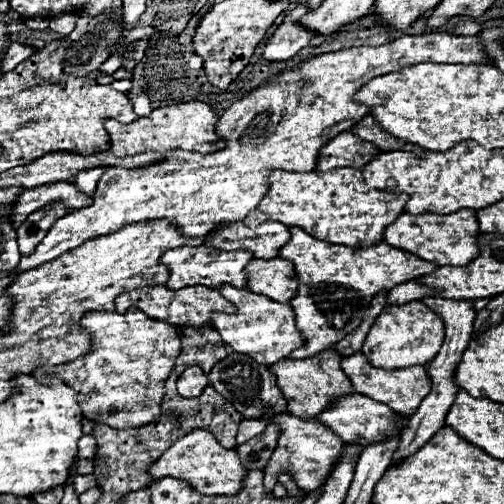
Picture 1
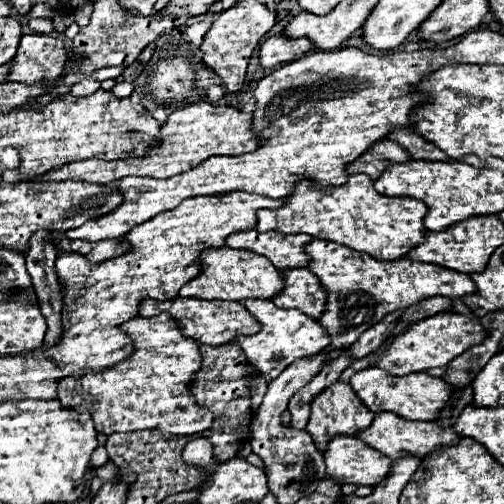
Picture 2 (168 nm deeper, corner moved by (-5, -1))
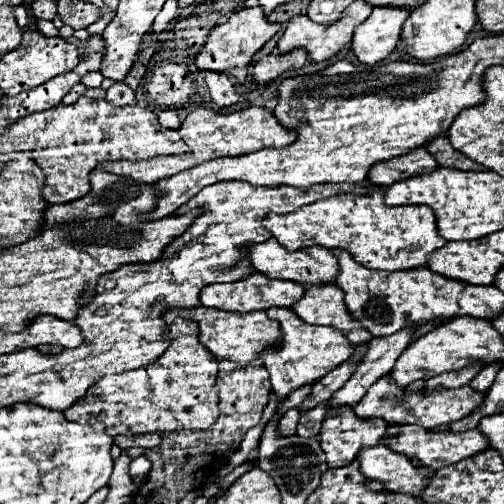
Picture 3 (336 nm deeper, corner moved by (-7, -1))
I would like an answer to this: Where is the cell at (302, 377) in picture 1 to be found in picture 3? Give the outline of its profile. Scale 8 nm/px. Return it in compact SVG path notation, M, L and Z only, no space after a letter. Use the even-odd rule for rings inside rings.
M354 407L330 409L322 421L320 445L326 453L328 467L350 463L362 447L376 445L386 433L384 419L360 419Z

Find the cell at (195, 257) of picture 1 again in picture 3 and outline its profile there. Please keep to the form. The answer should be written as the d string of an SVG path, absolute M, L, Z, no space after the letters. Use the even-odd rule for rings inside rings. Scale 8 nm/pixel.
M250 273L246 279L234 281L234 283L216 283L216 285L206 285L200 291L200 305L204 307L216 307L224 311L258 311L258 309L268 309L268 307L292 307L296 299L304 295L304 287L300 283L292 281L280 281L280 279L270 279L264 273Z

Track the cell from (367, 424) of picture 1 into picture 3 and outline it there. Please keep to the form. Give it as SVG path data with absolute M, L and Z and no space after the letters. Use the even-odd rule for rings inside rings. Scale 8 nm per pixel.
M400 425L396 427L398 429L398 435L384 435L382 437L382 443L400 453L400 455L406 455L406 457L414 457L418 459L424 467L428 469L442 469L446 465L452 465L452 463L458 463L460 459L466 459L466 457L472 457L472 453L478 453L478 451L484 451L488 447L488 441L484 439L484 435L480 435L478 429L470 429L470 431L464 431L464 433L452 433L452 431L428 431L420 425Z

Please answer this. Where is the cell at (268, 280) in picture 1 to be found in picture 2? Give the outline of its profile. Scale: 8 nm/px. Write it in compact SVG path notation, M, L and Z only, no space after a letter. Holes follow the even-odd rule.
M290 269L284 273L284 291L272 301L284 309L300 309L312 319L320 319L326 305L326 291L308 269Z

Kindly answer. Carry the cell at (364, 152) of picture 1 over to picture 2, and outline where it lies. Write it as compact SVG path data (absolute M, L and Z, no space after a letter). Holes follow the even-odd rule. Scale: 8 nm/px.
M386 139L386 143L376 143L372 149L368 149L362 157L358 157L354 163L348 165L348 173L366 173L370 175L370 179L378 179L378 175L382 175L382 171L386 171L386 167L392 167L394 163L406 163L410 161L410 155L406 153L406 149L402 145L398 145L396 141Z

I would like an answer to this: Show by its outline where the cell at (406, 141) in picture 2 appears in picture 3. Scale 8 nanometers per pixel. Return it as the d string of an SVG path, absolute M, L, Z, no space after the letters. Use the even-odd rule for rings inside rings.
M440 135L438 139L432 139L430 143L426 143L424 149L436 157L436 161L438 161L440 167L456 167L456 169L464 169L464 171L466 171L466 169L472 169L472 171L482 171L482 169L484 169L484 167L480 167L478 163L474 163L474 161L458 155L458 153L452 149L450 141L448 141L444 135Z

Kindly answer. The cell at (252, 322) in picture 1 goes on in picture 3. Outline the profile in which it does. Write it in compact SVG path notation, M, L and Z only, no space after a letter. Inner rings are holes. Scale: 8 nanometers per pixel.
M270 307L266 311L266 315L276 319L280 323L280 331L282 331L280 343L276 347L268 347L260 353L260 361L268 369L272 389L278 397L286 397L294 389L298 389L306 383L318 381L332 367L338 367L340 363L344 363L354 351L354 347L346 341L344 333L336 331L334 327L318 327L318 325L304 323L292 309Z

